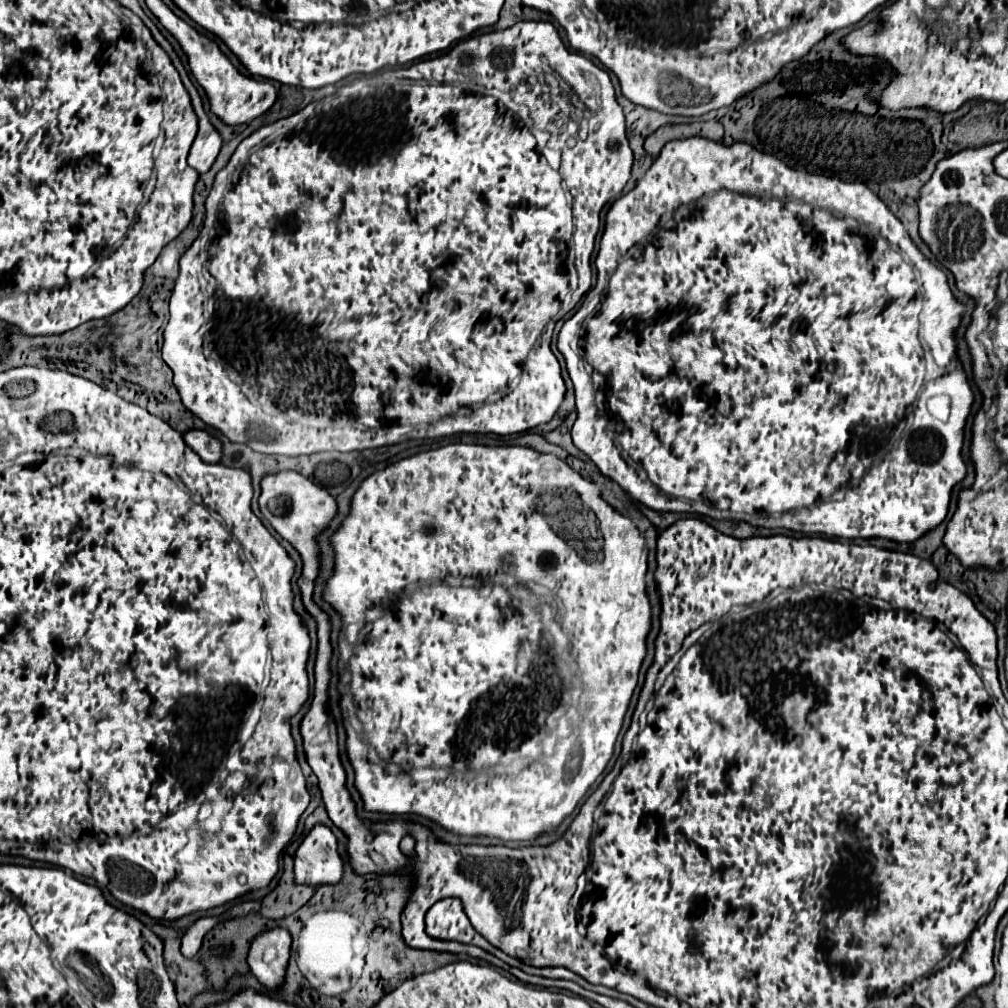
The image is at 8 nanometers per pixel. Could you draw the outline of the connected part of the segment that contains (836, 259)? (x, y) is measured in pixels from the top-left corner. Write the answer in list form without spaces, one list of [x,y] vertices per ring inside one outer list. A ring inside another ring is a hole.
[[[685,137],[661,149],[635,189],[611,205],[604,227],[595,259],[597,283],[587,293],[581,309],[563,323],[557,349],[565,357],[565,367],[575,387],[577,419],[571,427],[573,443],[605,477],[619,483],[635,501],[653,511],[697,513],[711,519],[747,521],[753,527],[789,529],[829,539],[881,537],[895,543],[913,543],[943,523],[949,511],[951,491],[967,475],[961,449],[965,421],[975,399],[955,345],[955,331],[961,323],[965,305],[955,299],[945,273],[915,246],[901,221],[865,183],[789,169],[789,165],[777,161],[777,157],[761,153],[745,141],[723,145],[707,137]],[[923,341],[937,365],[947,369],[947,373],[931,381],[917,401],[925,379]],[[591,373],[603,377],[601,391],[605,393],[605,411],[597,411],[595,407]]]

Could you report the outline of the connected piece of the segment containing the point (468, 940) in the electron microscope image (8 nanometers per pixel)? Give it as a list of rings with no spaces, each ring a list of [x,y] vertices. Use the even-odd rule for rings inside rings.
[[[443,899],[443,901],[435,903],[435,905],[427,911],[427,915],[425,915],[425,931],[427,931],[429,937],[433,937],[433,939],[441,939],[441,941],[459,941],[459,943],[465,943],[465,945],[477,945],[477,947],[489,951],[491,955],[499,957],[499,959],[505,961],[507,965],[519,967],[521,971],[525,971],[525,973],[529,973],[529,975],[541,975],[541,977],[551,977],[551,979],[569,979],[569,981],[575,981],[577,985],[581,985],[581,987],[585,987],[585,989],[591,987],[591,983],[587,983],[583,977],[579,977],[577,973],[573,973],[573,971],[569,971],[569,969],[563,969],[563,967],[543,967],[543,969],[531,967],[531,965],[525,965],[525,963],[519,961],[519,959],[513,959],[513,957],[505,955],[501,949],[493,947],[485,937],[481,937],[481,935],[471,927],[471,923],[469,923],[469,919],[467,919],[467,915],[465,915],[465,911],[463,911],[459,899]]]

